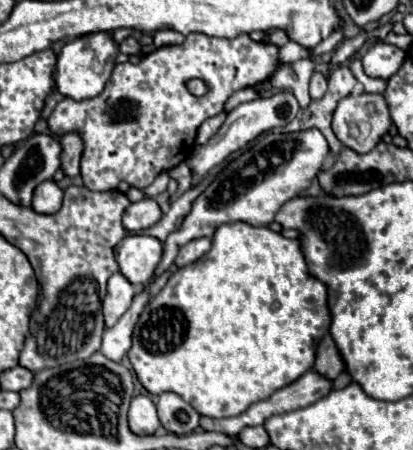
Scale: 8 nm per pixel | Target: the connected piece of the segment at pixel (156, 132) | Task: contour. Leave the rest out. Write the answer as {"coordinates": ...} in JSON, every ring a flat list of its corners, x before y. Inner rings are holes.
{"coordinates":[[187,34,183,44,177,46,161,46,153,52,145,54,139,64,115,64,113,74,105,86,105,90,87,100,73,100,63,98,55,110,51,112,47,124,53,136,63,136,67,132,79,132,83,136,83,156,81,156,81,178,85,188,89,190,115,190,121,180,129,182,135,188,145,188,153,182,153,178,161,172,167,172,181,164,195,146,197,128,209,116,215,116,223,110,227,98,241,90,255,84,269,80,279,70,279,46,271,42,255,42,249,34,237,38,213,38,203,34],[189,78,201,78,211,84,211,92,195,98,185,88]]}

